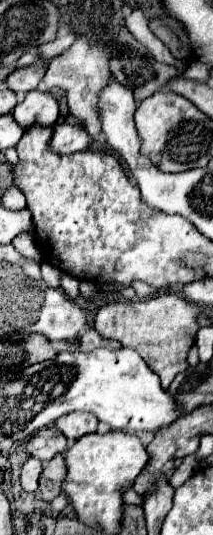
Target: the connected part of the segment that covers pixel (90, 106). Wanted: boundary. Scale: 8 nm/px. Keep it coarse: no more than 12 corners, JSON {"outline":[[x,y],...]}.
{"outline":[[81,37],[51,60],[43,83],[103,141],[101,89],[113,81],[109,43]]}

